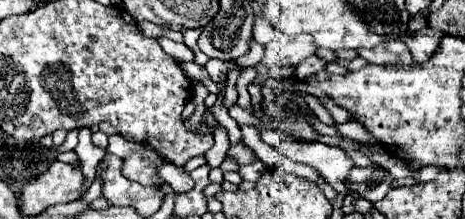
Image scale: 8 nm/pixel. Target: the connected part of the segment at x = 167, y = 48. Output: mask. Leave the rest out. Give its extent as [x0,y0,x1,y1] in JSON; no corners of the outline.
[157,37,195,63]

